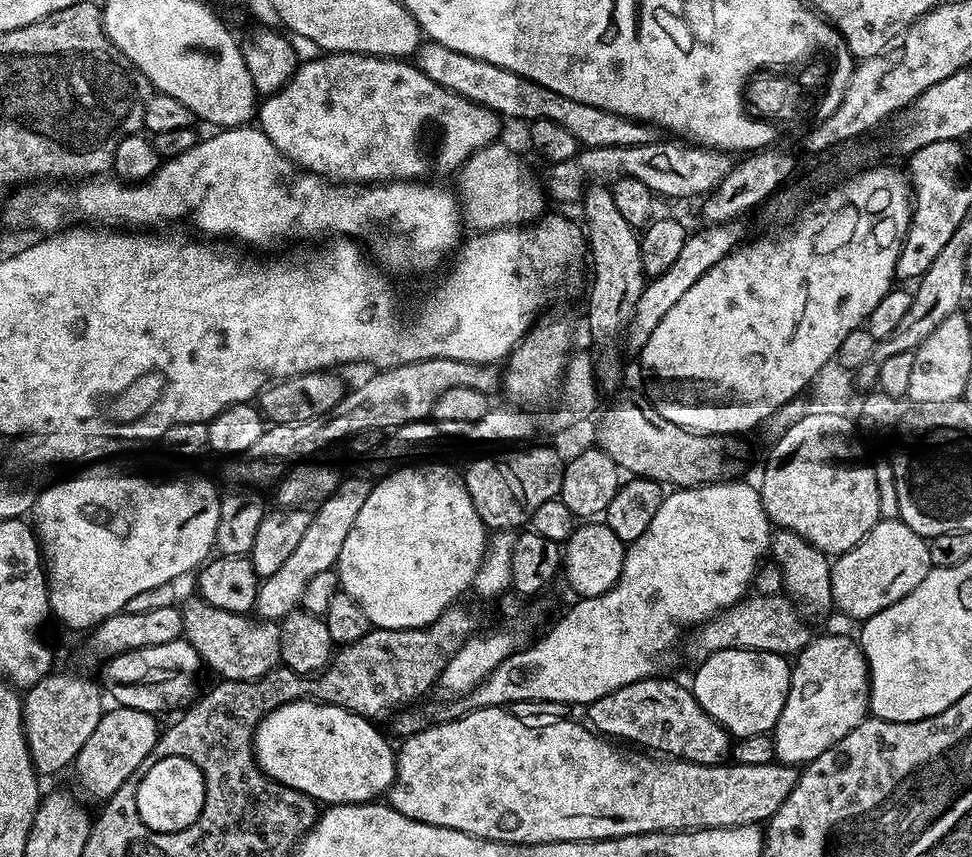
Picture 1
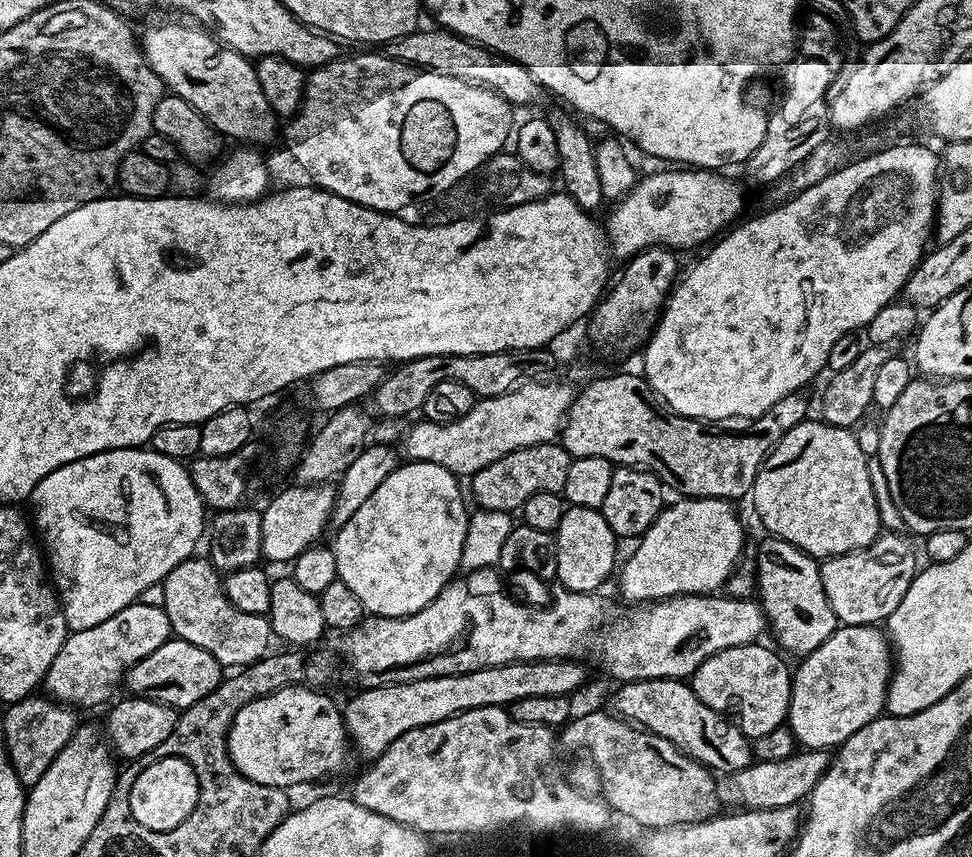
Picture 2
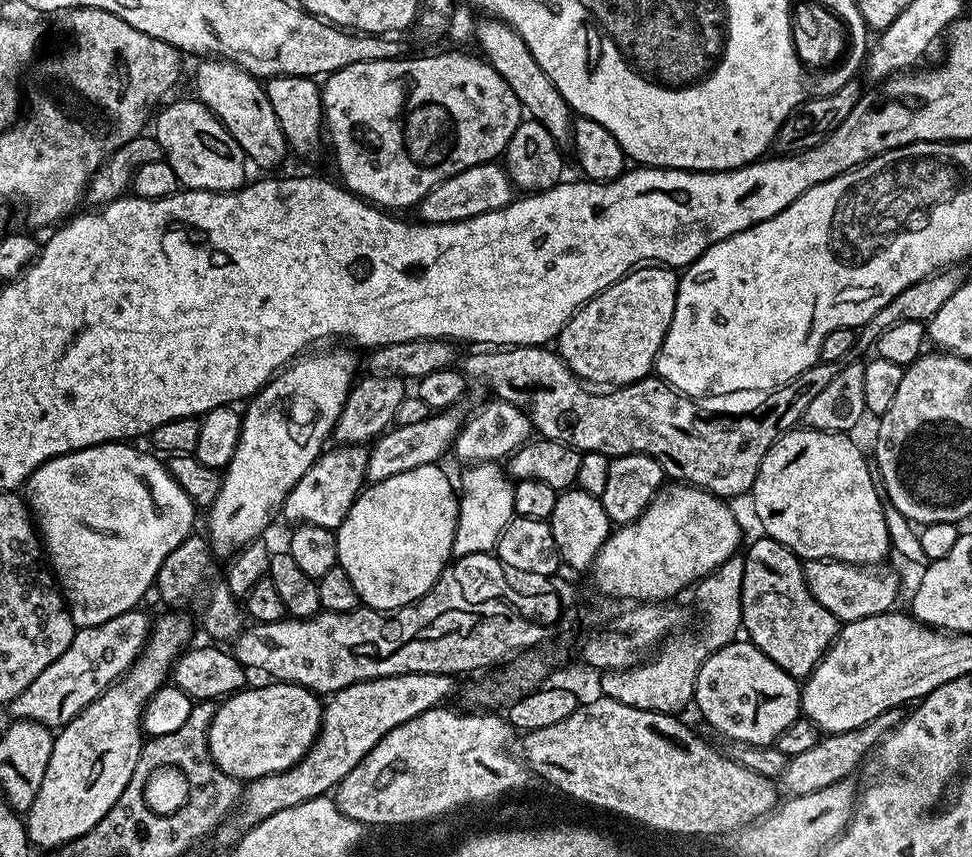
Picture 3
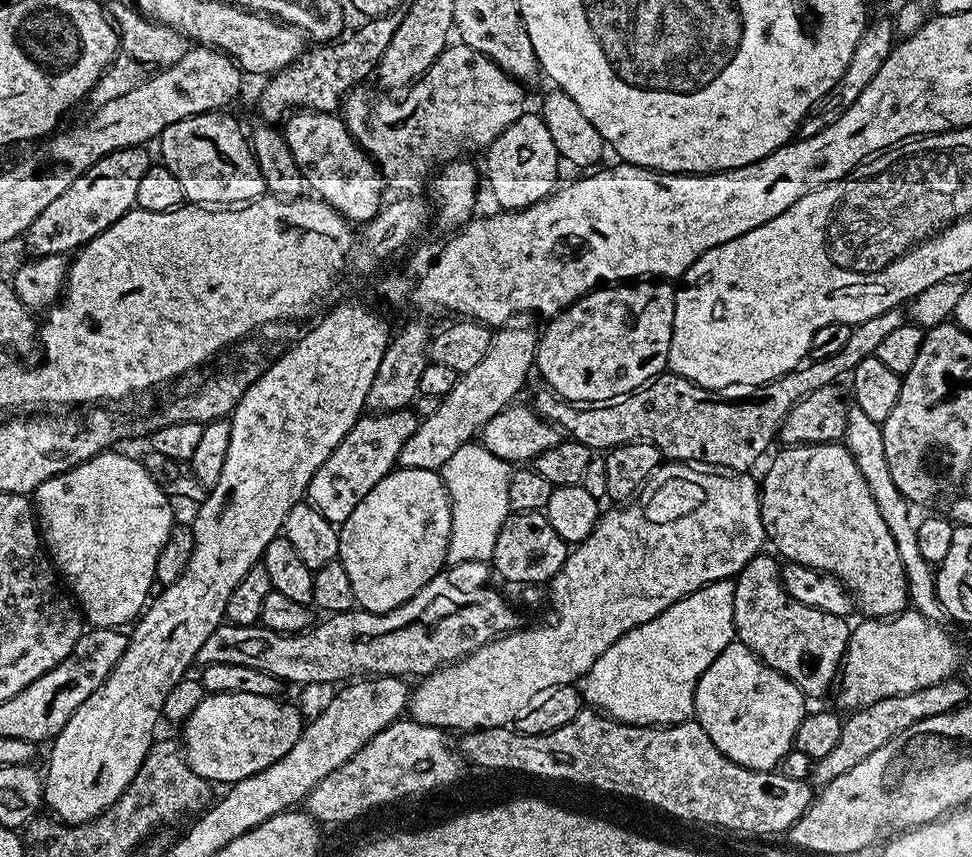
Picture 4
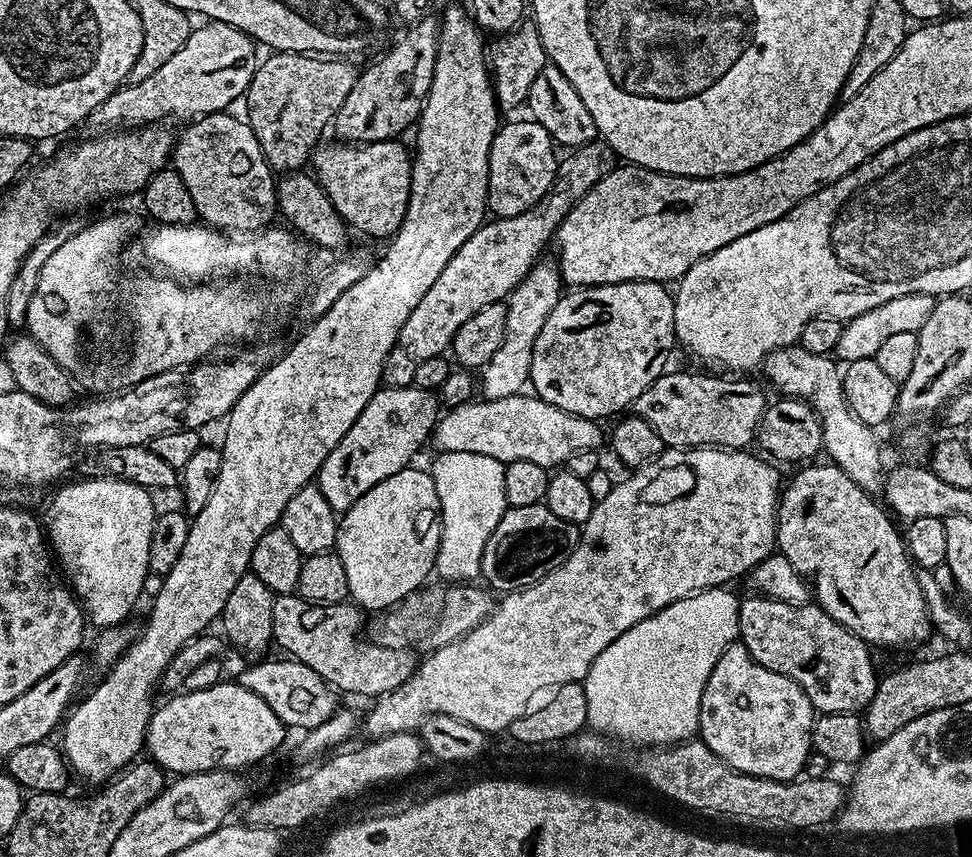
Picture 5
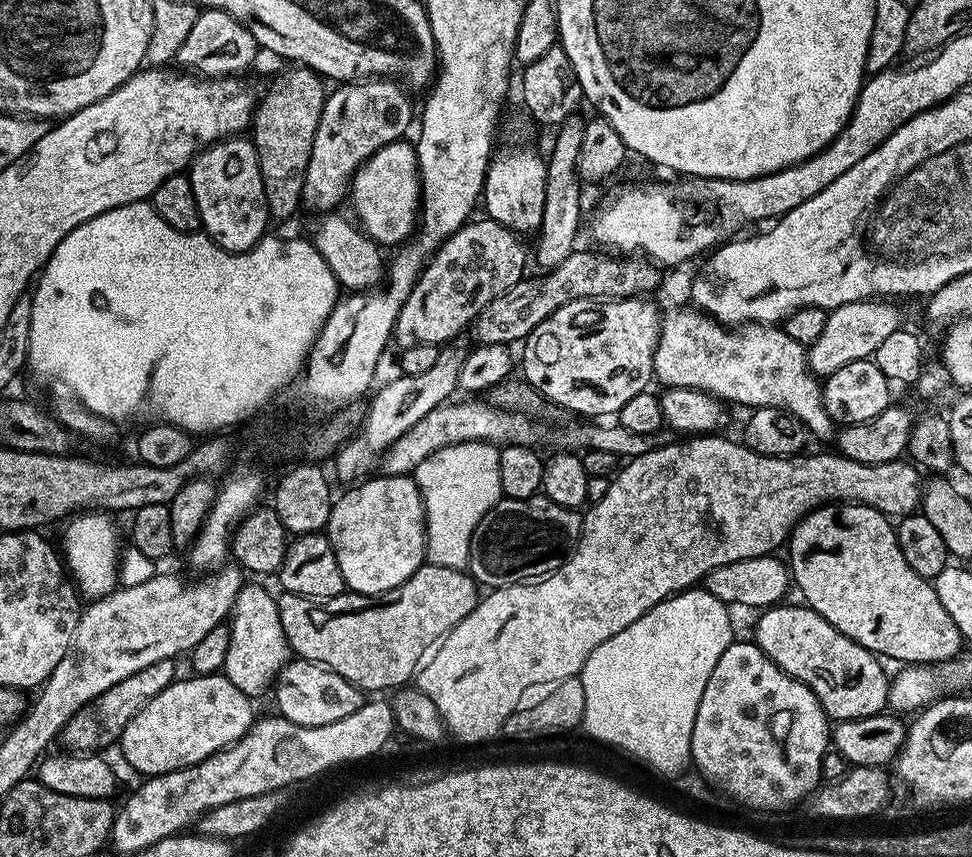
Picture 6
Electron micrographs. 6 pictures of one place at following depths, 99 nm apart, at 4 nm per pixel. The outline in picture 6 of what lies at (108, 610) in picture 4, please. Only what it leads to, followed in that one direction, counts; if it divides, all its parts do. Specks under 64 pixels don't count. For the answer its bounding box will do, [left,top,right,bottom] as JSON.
[62,510,122,601]

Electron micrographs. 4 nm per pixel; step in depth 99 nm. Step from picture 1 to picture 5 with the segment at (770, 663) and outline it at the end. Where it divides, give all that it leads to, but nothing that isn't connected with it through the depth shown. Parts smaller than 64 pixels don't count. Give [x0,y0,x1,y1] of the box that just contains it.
[698,644,814,780]

